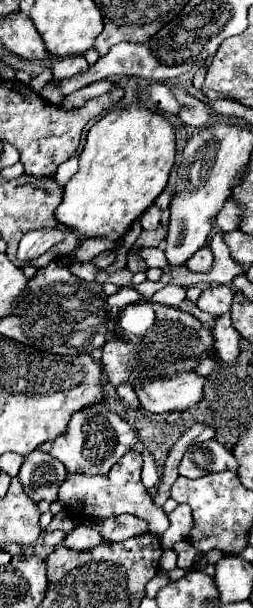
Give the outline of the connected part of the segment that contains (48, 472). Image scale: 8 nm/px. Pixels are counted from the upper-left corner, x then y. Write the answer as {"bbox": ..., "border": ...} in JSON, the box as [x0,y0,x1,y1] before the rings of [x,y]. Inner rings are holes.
{"bbox":[18,451,66,503],"border":[[[32,451],[22,463],[18,479],[24,487],[24,493],[32,501],[52,503],[58,499],[58,489],[64,483],[66,475],[66,467],[56,461],[50,453]]]}

